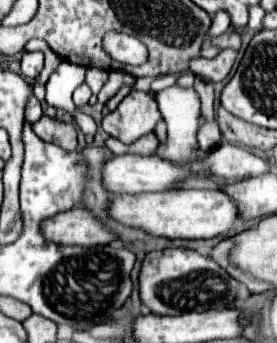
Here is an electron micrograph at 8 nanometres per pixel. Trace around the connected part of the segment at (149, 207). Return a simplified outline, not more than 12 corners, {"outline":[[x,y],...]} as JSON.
{"outline":[[223,191],[117,195],[111,217],[167,239],[213,239],[239,223]]}

